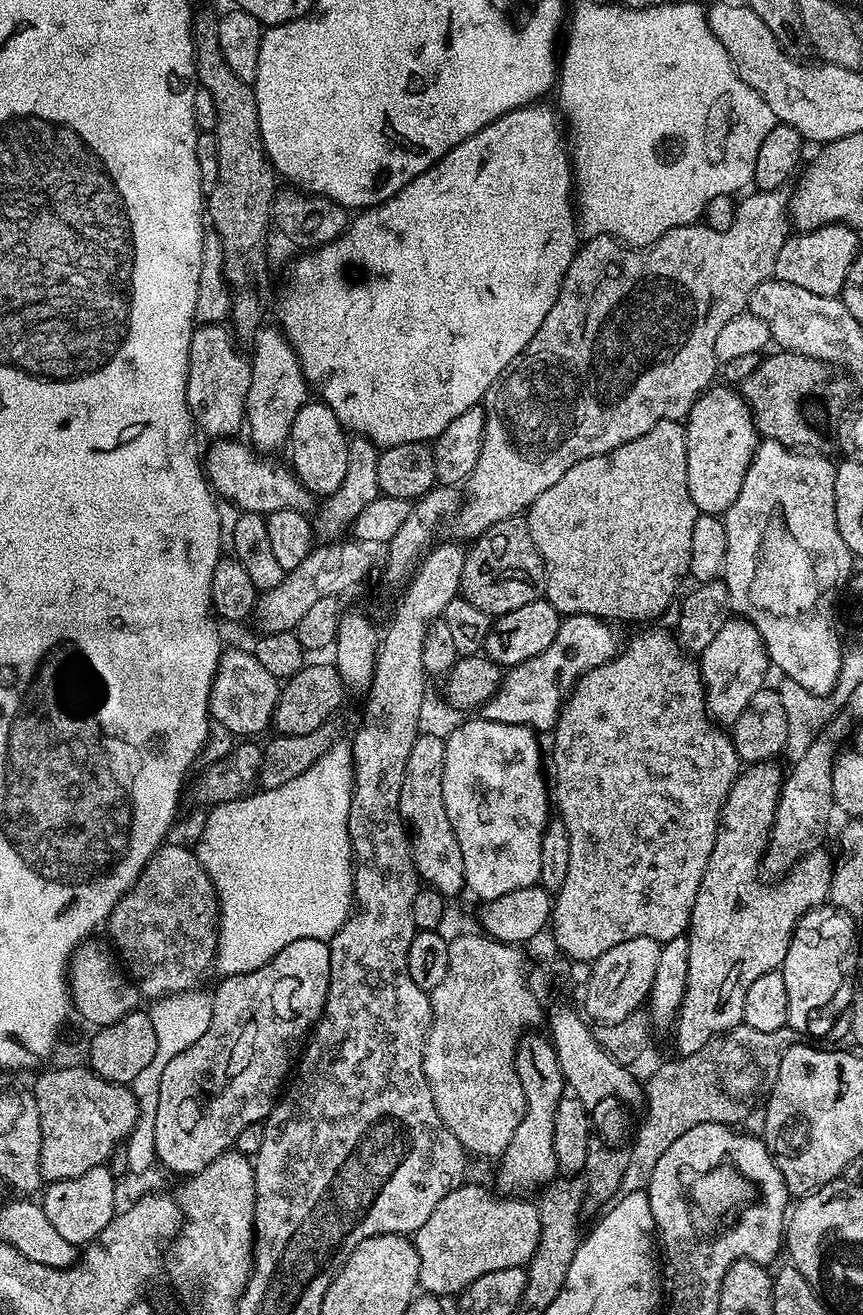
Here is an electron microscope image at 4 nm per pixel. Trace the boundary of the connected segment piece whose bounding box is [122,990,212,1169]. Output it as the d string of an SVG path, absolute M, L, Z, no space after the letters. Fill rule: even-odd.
M193 990L179 992L173 996L162 996L155 1001L153 1008L147 1009L150 1022L154 1022L154 1038L158 1038L158 1046L154 1050L154 1058L138 1078L134 1078L131 1090L138 1102L138 1118L134 1130L128 1136L122 1148L122 1160L126 1164L131 1162L132 1168L144 1169L150 1159L156 1159L154 1146L154 1118L158 1118L158 1090L162 1086L162 1070L166 1070L166 1062L170 1058L178 1058L182 1050L194 1046L202 1034L206 1034L206 1026L212 1017L212 1005L209 993ZM124 1152L124 1155L123 1155Z

